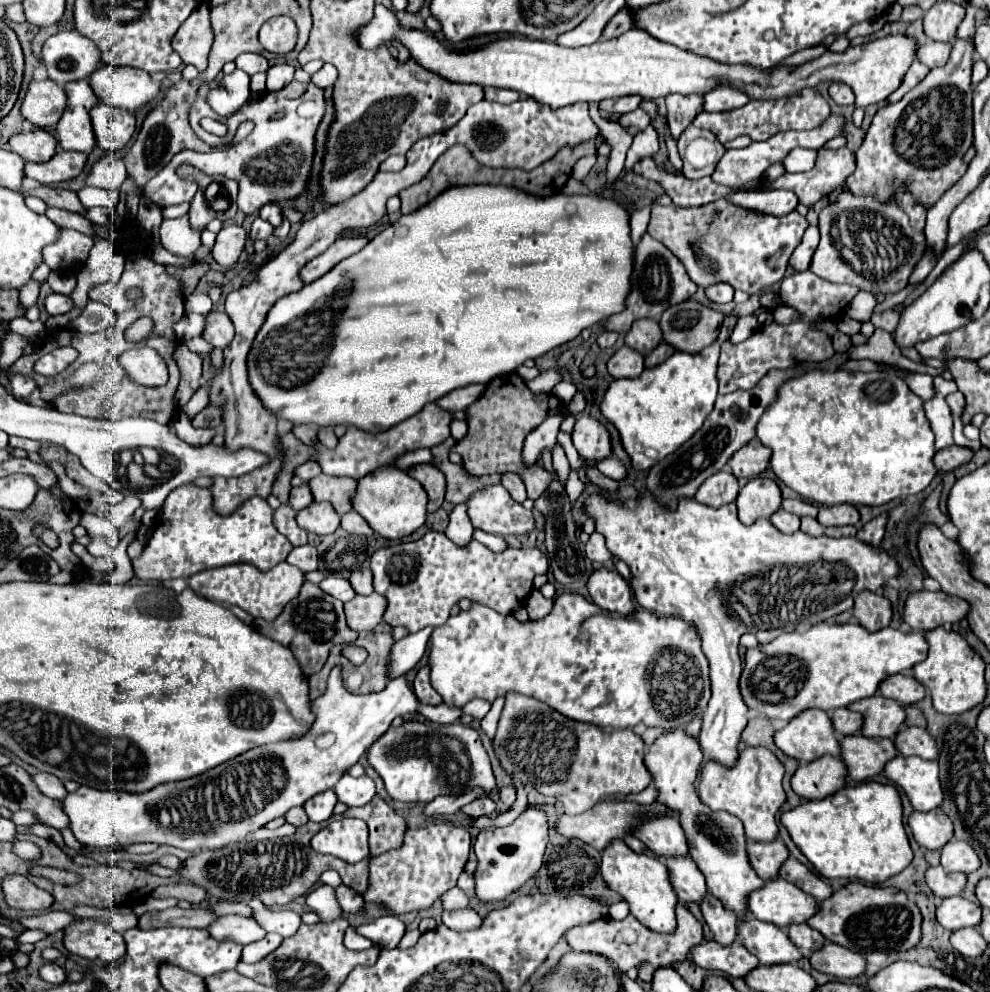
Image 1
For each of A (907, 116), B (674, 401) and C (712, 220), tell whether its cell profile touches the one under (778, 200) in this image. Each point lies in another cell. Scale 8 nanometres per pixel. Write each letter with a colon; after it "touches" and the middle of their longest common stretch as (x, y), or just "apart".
A: apart
B: apart
C: touches (759, 211)

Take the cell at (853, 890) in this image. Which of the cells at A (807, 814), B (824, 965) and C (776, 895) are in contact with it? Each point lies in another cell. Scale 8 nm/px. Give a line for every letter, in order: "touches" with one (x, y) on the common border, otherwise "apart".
A: touches (866, 882)
B: touches (845, 947)
C: touches (813, 914)

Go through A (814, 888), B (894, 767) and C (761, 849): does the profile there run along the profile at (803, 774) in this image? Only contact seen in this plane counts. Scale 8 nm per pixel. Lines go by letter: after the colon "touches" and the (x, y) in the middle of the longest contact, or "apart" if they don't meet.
A: apart
B: apart
C: apart

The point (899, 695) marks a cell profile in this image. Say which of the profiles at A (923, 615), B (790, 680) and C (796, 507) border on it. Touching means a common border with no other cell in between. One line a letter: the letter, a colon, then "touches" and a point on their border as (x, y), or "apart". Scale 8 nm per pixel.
A: apart
B: touches (885, 678)
C: apart

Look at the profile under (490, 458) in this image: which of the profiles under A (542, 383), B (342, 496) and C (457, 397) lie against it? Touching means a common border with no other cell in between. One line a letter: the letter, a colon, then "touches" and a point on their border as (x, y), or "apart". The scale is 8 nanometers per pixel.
A: touches (533, 392)
B: apart
C: touches (476, 399)

